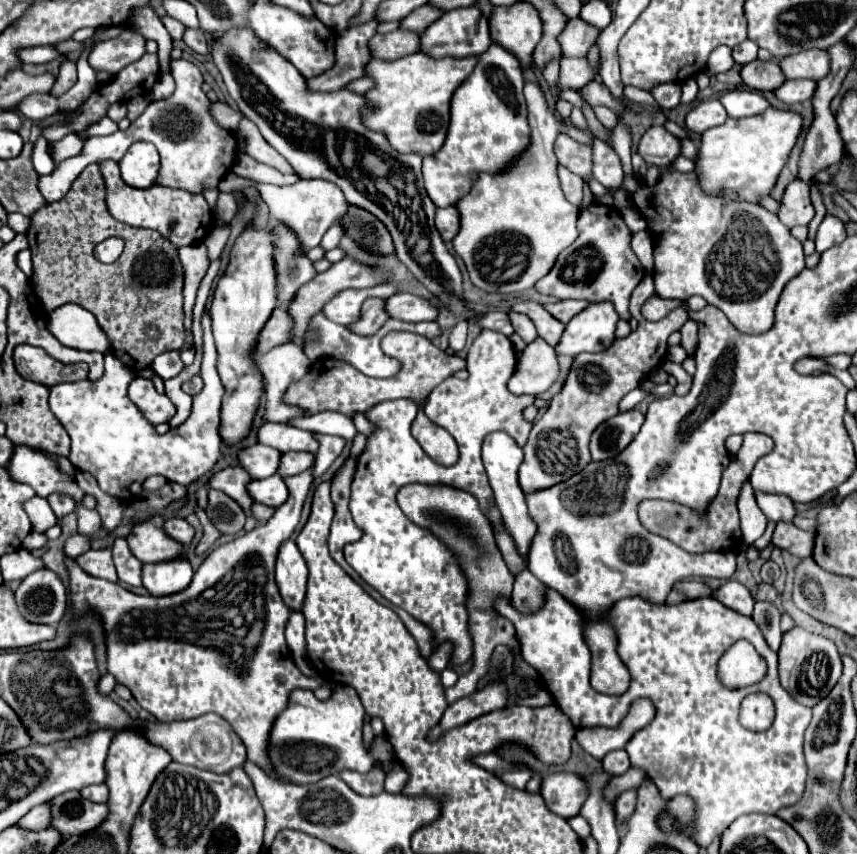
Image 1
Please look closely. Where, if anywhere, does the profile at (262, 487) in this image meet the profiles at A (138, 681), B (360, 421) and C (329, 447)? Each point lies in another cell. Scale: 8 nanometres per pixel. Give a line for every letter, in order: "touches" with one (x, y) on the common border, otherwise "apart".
A: touches (288, 489)
B: apart
C: apart

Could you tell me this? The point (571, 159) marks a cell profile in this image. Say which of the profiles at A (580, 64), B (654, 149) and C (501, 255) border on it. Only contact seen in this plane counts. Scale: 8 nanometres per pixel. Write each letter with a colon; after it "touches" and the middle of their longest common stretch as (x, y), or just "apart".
A: apart
B: apart
C: touches (571, 139)

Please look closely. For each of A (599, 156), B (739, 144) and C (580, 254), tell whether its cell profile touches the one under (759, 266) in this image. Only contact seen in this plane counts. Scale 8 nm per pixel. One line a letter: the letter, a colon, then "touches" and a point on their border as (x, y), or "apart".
A: touches (619, 185)
B: touches (721, 193)
C: touches (603, 204)

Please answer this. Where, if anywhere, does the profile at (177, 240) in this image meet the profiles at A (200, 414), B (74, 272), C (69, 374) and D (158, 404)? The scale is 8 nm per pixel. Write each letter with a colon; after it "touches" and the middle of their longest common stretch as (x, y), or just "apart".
A: apart
B: touches (127, 223)
C: apart
D: apart

